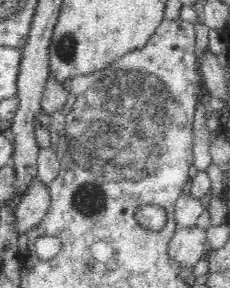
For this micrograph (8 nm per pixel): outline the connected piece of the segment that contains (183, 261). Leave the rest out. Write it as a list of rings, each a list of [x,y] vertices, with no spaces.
[[[177,226],[168,242],[169,258],[184,267],[192,267],[203,260],[206,257],[207,249],[206,230],[196,226]]]

